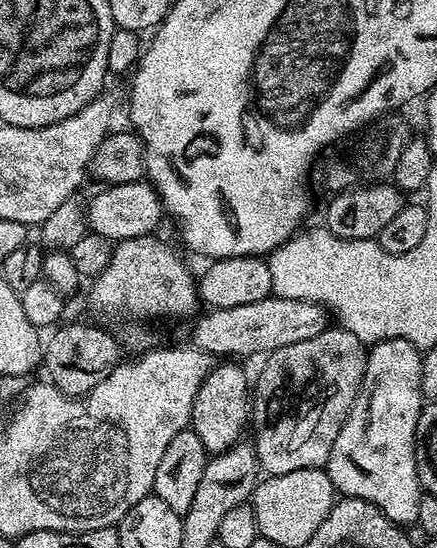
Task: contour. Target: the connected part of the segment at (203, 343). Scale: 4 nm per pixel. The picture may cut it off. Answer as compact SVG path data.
M273 294L265 296L260 302L248 302L248 306L228 306L204 312L193 321L195 324L190 336L194 340L191 341L193 347L204 350L216 358L242 358L238 356L258 355L261 357L263 354L280 350L284 346L292 346L292 342L304 342L304 338L316 338L316 334L320 334L328 327L328 313L319 304L292 298L280 298Z

